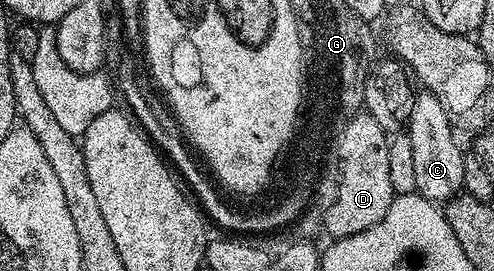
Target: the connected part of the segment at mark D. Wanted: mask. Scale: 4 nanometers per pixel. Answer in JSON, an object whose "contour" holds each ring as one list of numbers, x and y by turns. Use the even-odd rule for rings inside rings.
{"contour":[[359,113,348,121,344,135,340,139,343,153,344,184,336,207,331,208,330,215,321,217,321,225,331,234,332,240,344,239,353,233,361,233,361,229,369,229,369,225,377,225,385,213,389,213,389,205,395,200,393,184,389,182,389,142,388,132,366,113]]}

